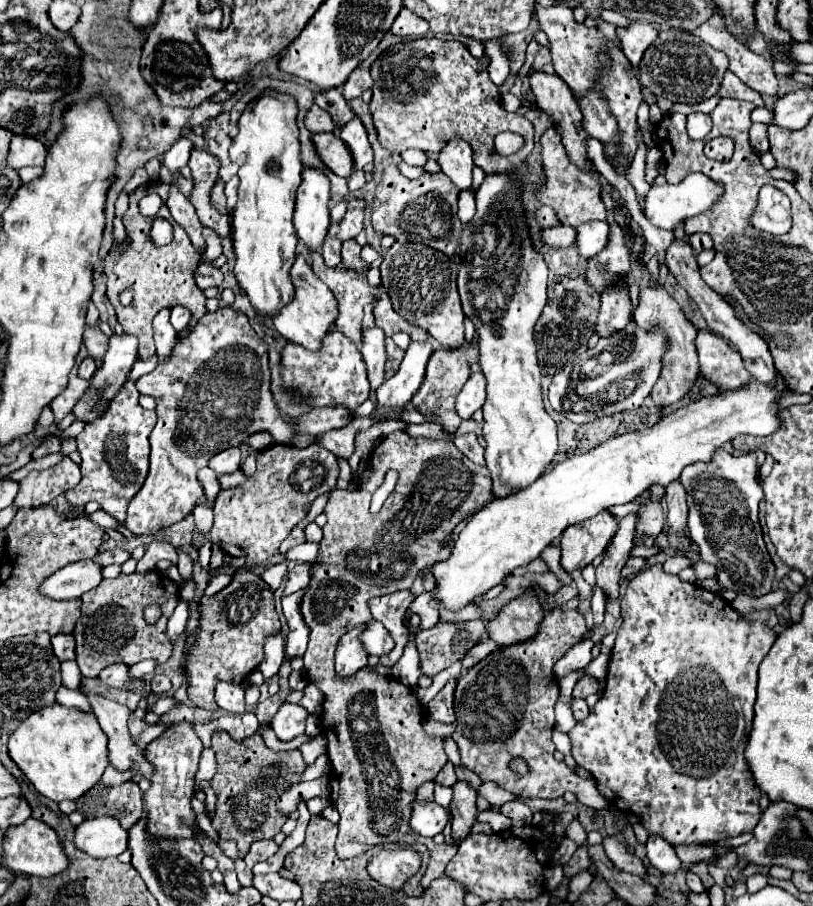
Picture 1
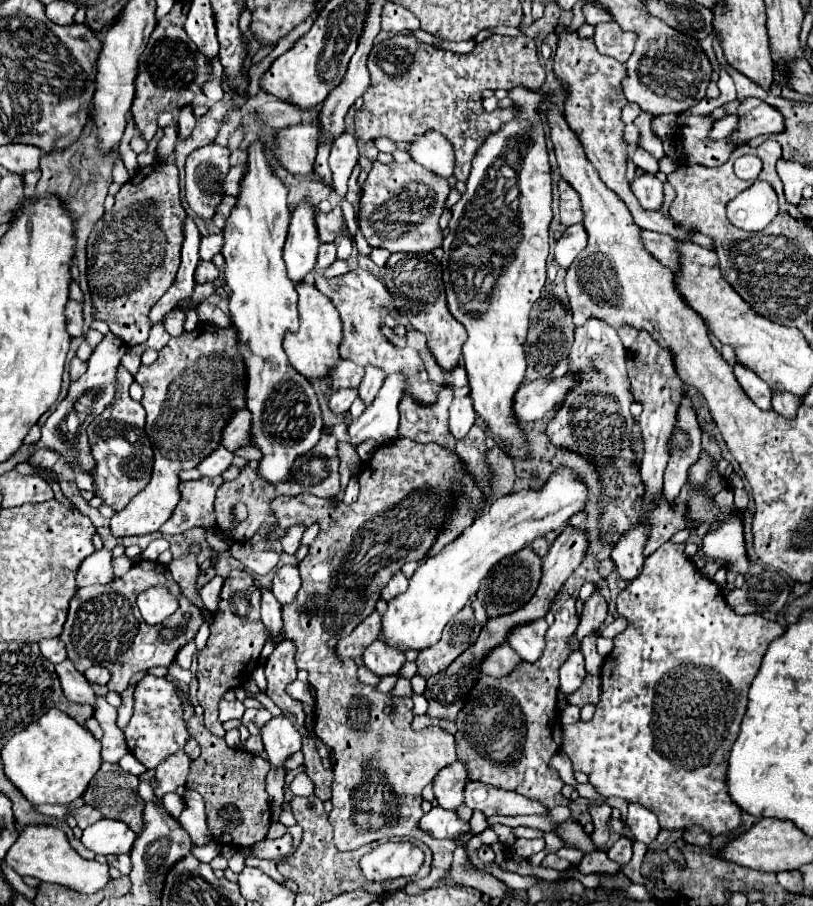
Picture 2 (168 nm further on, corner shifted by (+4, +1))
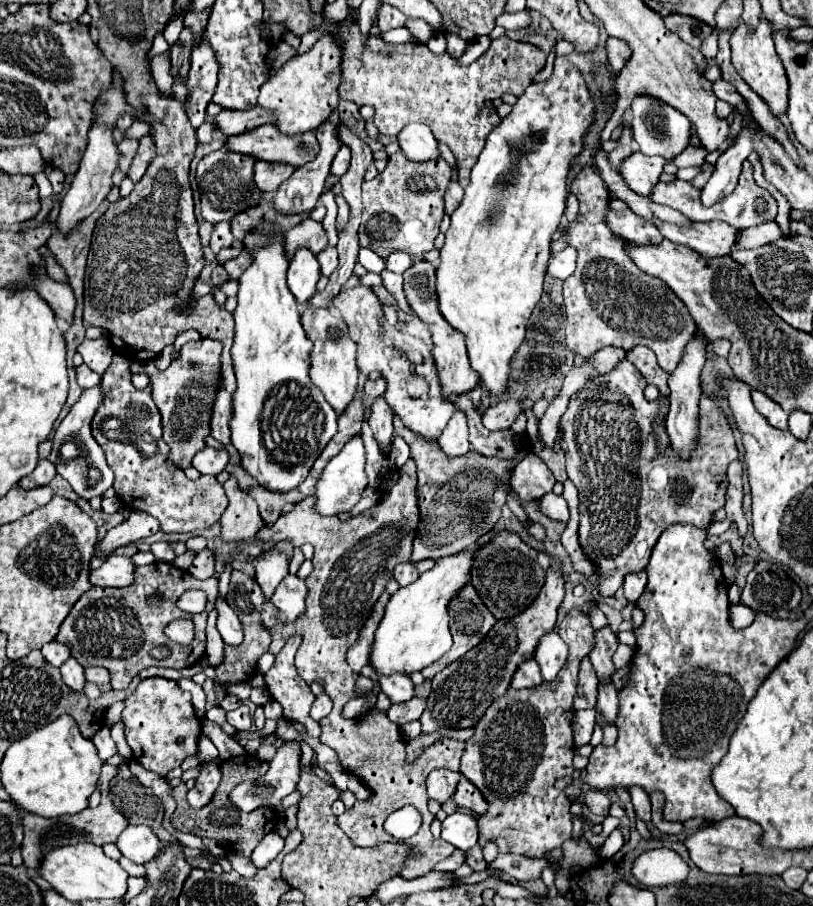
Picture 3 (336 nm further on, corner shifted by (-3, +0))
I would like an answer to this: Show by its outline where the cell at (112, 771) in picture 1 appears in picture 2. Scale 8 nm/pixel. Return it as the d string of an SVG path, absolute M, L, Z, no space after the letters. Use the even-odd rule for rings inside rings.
M127 752L127 754L119 760L119 766L121 766L121 770L125 770L125 772L129 772L129 774L135 774L135 776L139 776L139 774L143 774L143 772L147 770L131 752Z

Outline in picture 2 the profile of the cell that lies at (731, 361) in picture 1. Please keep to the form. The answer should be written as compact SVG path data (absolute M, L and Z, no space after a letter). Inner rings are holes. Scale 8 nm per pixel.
M735 362L735 364L733 364L733 372L735 372L737 382L739 382L741 388L745 390L745 394L747 394L761 410L769 410L769 406L771 406L769 386L767 386L751 368L747 368L747 366L741 364L741 362Z

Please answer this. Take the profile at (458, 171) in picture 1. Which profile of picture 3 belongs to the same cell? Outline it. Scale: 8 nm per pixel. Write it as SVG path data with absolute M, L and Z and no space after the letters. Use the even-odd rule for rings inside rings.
M410 123L406 125L398 135L400 149L408 155L412 161L424 161L438 157L438 141L434 139L432 131L424 127L424 123Z

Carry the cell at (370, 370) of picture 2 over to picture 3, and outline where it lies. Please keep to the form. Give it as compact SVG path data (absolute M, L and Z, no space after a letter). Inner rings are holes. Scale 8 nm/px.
M376 397L374 399L368 423L370 423L374 439L376 439L378 447L380 447L380 453L388 455L390 449L392 449L394 427L392 427L392 409L386 405L384 397Z

